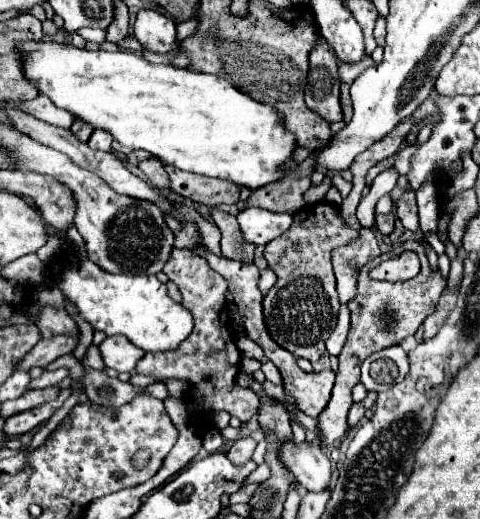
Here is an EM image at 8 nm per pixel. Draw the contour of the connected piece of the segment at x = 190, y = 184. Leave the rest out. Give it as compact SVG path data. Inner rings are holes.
M172 165L166 167L168 175L170 175L170 187L174 193L188 197L192 201L200 201L206 205L218 205L218 203L238 203L240 195L238 193L230 193L224 195L224 179L214 179L214 177L204 177L204 175L194 175L194 173L186 173L180 171Z

